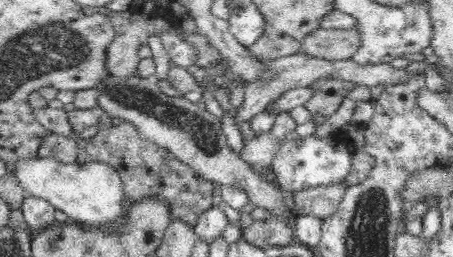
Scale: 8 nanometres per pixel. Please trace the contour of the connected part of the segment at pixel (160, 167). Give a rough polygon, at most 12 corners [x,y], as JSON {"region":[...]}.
{"region":[[122,120],[77,139],[79,164],[115,168],[123,205],[155,200],[193,227],[207,181]]}

